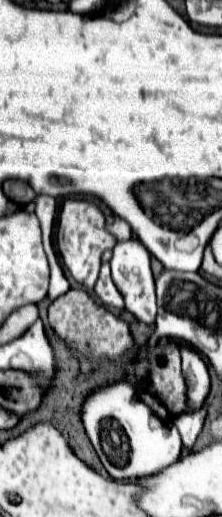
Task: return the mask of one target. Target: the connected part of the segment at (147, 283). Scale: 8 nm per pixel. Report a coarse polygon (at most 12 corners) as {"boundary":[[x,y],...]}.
{"boundary":[[137,239],[119,241],[111,275],[125,309],[153,323],[151,255]]}

